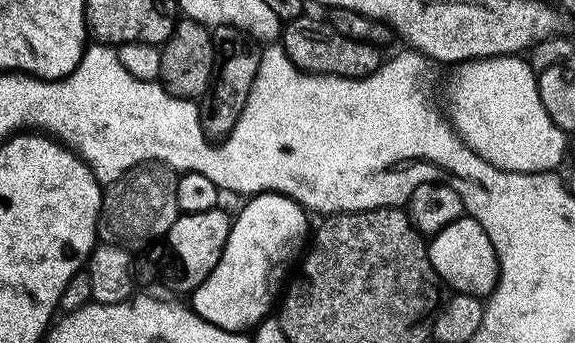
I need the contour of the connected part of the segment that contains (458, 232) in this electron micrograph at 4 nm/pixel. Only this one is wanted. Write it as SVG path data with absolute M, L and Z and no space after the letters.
M466 214L460 220L449 222L449 226L430 237L427 253L439 279L452 293L464 292L470 296L487 298L499 281L499 259L493 250L493 242L479 225L478 219Z

